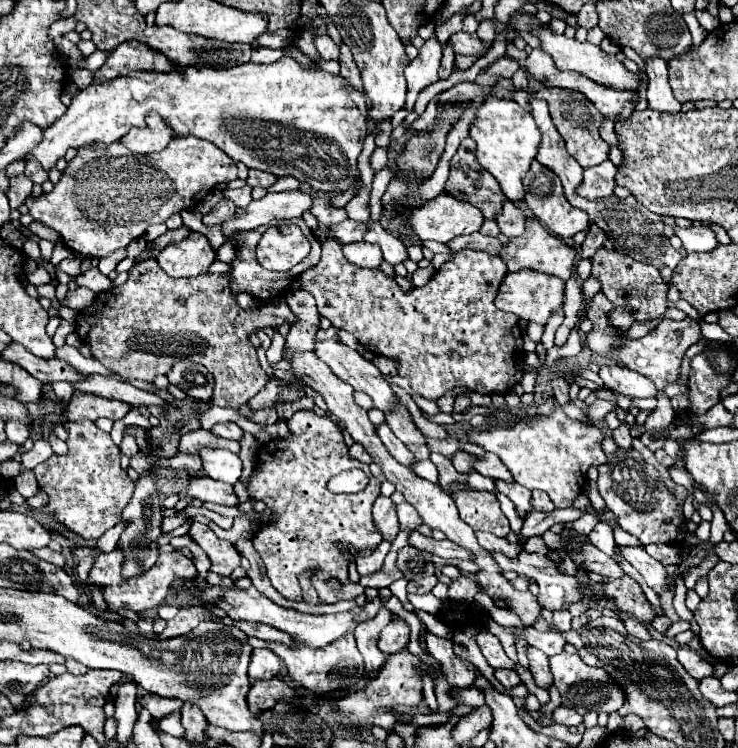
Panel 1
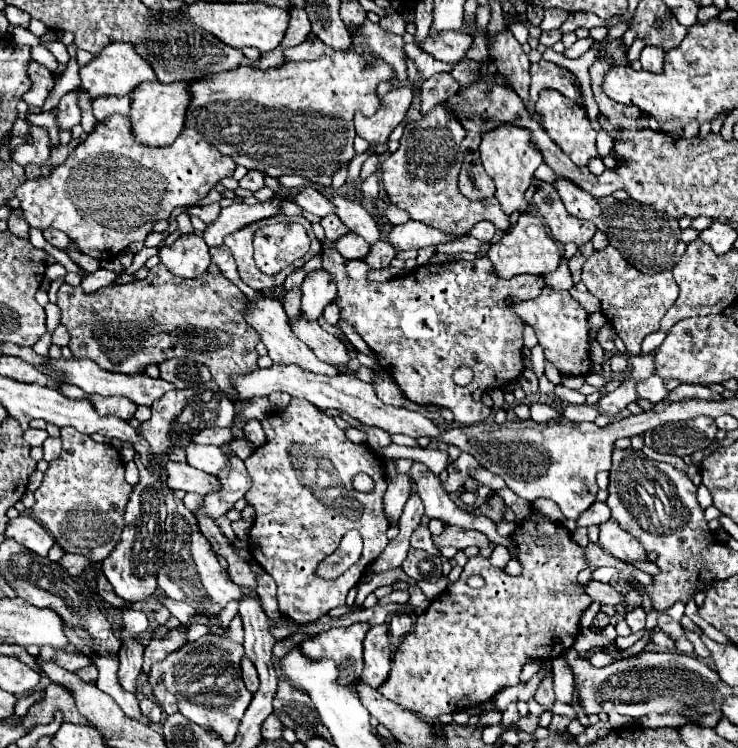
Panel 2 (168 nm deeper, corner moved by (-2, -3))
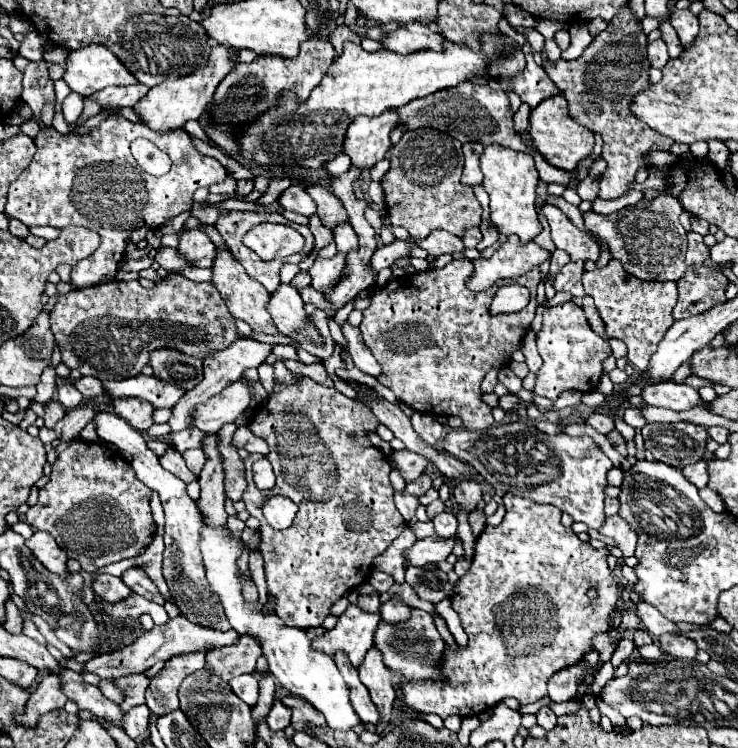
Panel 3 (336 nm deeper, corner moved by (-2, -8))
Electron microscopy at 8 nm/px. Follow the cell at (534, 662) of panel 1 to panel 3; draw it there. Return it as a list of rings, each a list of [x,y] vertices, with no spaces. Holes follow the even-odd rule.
[[[546,706],[536,714],[536,718],[538,718],[538,726],[542,726],[544,730],[552,730],[556,724],[556,714],[552,710],[548,710]]]

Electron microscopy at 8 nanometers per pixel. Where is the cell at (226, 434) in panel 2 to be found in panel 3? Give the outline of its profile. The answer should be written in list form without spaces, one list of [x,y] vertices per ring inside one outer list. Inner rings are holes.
[[[192,426],[188,430],[180,430],[180,432],[170,434],[170,442],[178,452],[202,446],[202,438],[204,438],[204,434],[198,428],[192,428]]]

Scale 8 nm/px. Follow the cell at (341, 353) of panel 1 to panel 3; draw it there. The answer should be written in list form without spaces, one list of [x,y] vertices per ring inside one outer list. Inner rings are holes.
[[[280,284],[276,292],[270,294],[268,312],[278,328],[280,334],[296,338],[296,340],[312,340],[314,344],[322,346],[324,340],[318,330],[308,324],[308,314],[304,312],[304,302],[296,288],[290,284]]]

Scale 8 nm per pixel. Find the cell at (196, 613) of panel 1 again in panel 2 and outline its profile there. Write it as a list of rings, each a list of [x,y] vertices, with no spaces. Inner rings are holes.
[[[180,629],[180,631],[170,631],[170,635],[166,633],[164,637],[156,637],[148,643],[146,651],[144,651],[144,667],[142,673],[148,673],[148,667],[160,659],[164,659],[168,653],[172,653],[176,647],[182,647],[188,639],[188,631]]]

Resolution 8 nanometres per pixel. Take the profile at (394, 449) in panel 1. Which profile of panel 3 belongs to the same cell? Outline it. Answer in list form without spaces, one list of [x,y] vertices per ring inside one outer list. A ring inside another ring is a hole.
[[[442,512],[434,518],[434,528],[436,528],[436,534],[440,538],[452,538],[456,536],[456,528],[458,528],[458,520],[454,514],[448,514],[448,512]]]

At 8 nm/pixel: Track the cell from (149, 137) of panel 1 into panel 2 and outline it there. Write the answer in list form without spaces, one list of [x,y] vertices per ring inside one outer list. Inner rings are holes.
[[[152,81],[152,83],[140,83],[140,87],[136,87],[136,91],[132,93],[130,121],[132,121],[132,135],[140,145],[156,149],[174,143],[174,139],[184,129],[184,113],[188,107],[188,91],[184,91],[186,85],[188,85],[186,81],[170,85]]]

